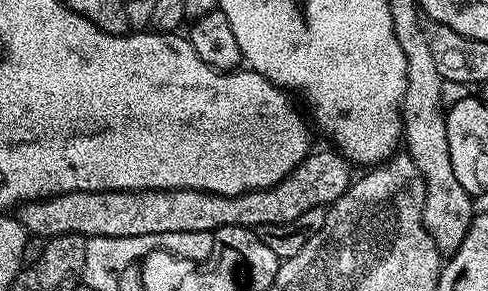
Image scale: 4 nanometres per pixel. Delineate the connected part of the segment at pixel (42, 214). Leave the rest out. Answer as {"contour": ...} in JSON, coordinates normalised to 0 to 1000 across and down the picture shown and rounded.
{"contour":[[[641,515],[578,622],[557,643],[527,656],[500,656],[492,670],[432,667],[426,656],[365,653],[270,653],[180,656],[160,653],[135,667],[105,670],[90,687],[72,687],[70,777],[59,804],[96,821],[123,808],[287,811],[324,801],[432,794],[451,784],[510,780],[592,766],[619,732],[635,732],[645,711],[670,715],[693,677],[713,660],[725,625],[723,564],[695,519]]]}

